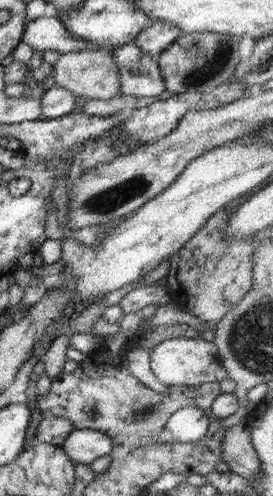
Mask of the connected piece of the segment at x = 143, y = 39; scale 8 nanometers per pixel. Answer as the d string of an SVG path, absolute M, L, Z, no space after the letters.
M157 20L149 23L135 37L134 43L145 53L157 57L175 39L183 33L179 28L167 23L164 20Z

